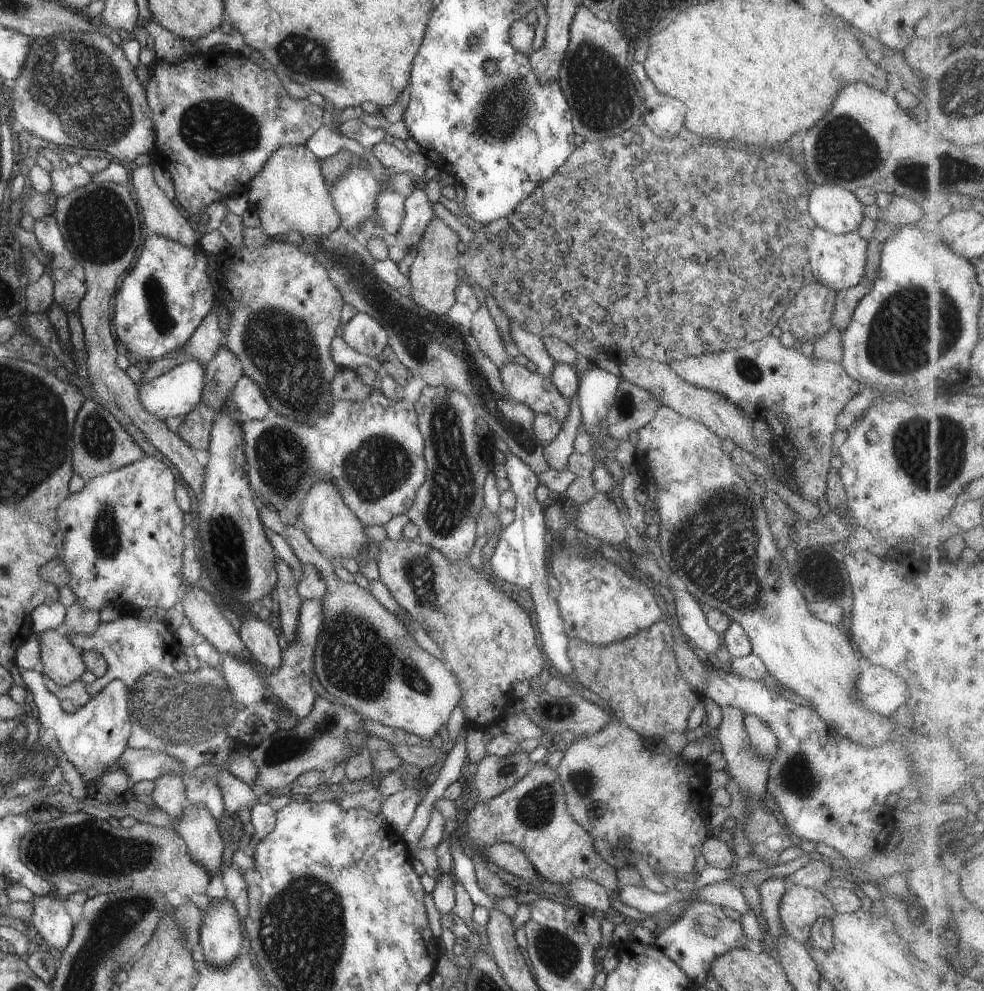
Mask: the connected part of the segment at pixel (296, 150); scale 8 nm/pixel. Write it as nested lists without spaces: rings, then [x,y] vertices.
[[[304,144],[279,146],[267,157],[261,170],[248,182],[249,208],[259,217],[260,228],[268,237],[287,235],[288,232],[321,236],[340,228],[340,218],[333,206],[329,187],[321,174],[320,161]]]

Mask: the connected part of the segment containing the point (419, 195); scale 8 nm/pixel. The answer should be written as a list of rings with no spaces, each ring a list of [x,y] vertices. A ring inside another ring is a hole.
[[[413,189],[409,196],[404,197],[403,220],[397,232],[388,240],[389,259],[397,263],[409,254],[410,248],[417,248],[424,228],[433,216],[431,206],[421,189]]]

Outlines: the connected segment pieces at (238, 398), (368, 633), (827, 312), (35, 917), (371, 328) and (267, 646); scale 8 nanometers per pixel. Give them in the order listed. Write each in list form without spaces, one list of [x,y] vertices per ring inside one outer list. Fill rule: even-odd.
[[[241,375],[230,392],[236,412],[242,419],[261,420],[269,416],[271,410],[260,388],[245,375]]]
[[[336,575],[329,576],[329,578],[327,578],[327,592],[325,592],[322,598],[322,607],[324,608],[322,627],[319,631],[318,641],[314,648],[314,667],[312,668],[319,682],[319,686],[321,686],[329,696],[332,696],[332,699],[358,712],[359,716],[362,716],[363,719],[378,722],[380,725],[385,725],[386,727],[406,730],[411,734],[419,736],[422,742],[428,742],[433,736],[437,735],[441,726],[446,724],[451,710],[453,710],[453,707],[460,698],[460,688],[454,676],[451,676],[450,672],[448,672],[447,666],[444,665],[441,660],[439,661],[435,657],[429,655],[425,650],[421,649],[401,622],[399,622],[393,614],[389,613],[386,608],[383,608],[369,591],[358,587],[354,582],[346,583],[337,578]]]
[[[819,281],[803,283],[776,326],[781,332],[789,332],[797,344],[816,341],[832,327],[835,295]]]
[[[33,895],[31,901],[31,920],[37,933],[34,937],[45,941],[47,946],[62,951],[72,935],[74,923],[65,911],[65,900],[55,896]]]
[[[357,312],[341,325],[338,335],[360,359],[376,357],[387,345],[387,333],[368,313]]]
[[[245,618],[240,622],[239,638],[243,641],[253,660],[270,671],[279,666],[281,651],[277,636],[270,624],[256,618]]]

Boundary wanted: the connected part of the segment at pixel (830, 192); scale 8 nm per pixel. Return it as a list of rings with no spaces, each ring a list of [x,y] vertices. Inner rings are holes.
[[[813,185],[808,196],[814,223],[833,234],[856,231],[864,217],[863,207],[851,191],[839,185]]]

